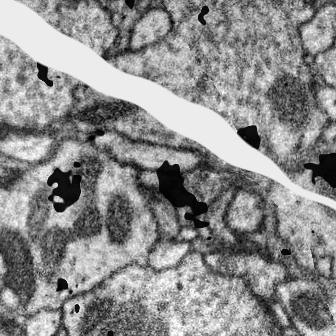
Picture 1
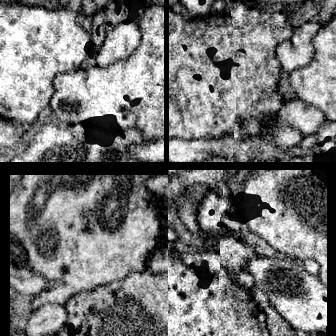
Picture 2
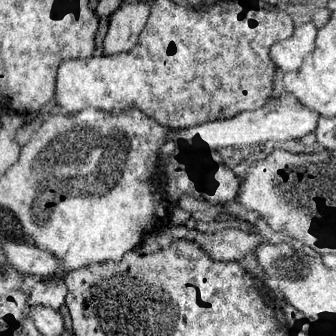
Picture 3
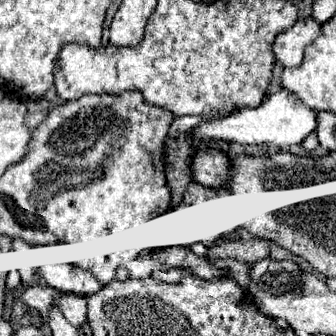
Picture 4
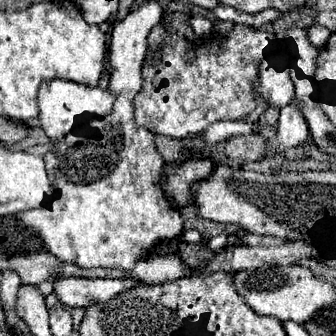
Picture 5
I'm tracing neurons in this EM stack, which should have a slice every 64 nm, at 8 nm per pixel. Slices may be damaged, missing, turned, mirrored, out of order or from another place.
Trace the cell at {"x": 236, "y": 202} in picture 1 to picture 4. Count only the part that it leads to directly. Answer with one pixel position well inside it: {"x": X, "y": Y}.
{"x": 211, "y": 169}

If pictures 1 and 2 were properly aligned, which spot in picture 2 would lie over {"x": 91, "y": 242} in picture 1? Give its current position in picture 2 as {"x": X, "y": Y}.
{"x": 88, "y": 248}

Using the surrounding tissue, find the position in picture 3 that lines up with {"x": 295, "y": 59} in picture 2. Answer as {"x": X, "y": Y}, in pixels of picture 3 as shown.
{"x": 297, "y": 60}

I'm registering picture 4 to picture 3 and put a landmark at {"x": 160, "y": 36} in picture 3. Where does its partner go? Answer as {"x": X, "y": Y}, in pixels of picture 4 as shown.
{"x": 167, "y": 29}

